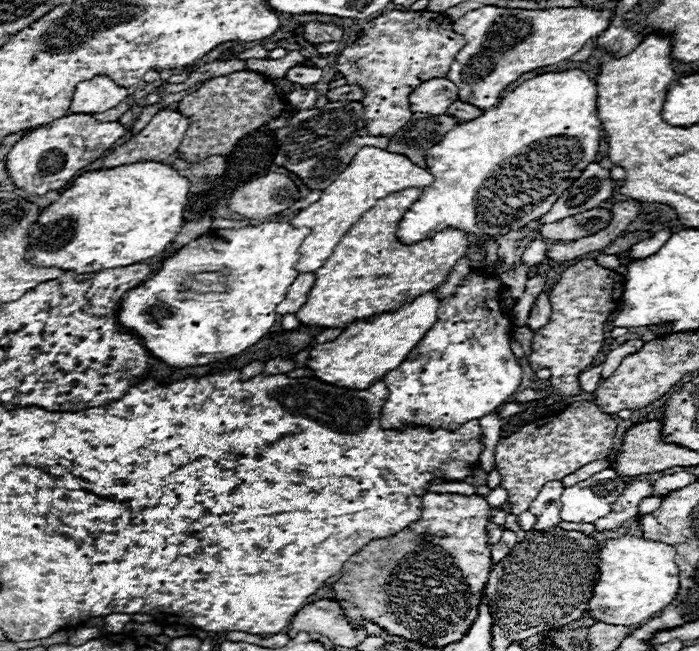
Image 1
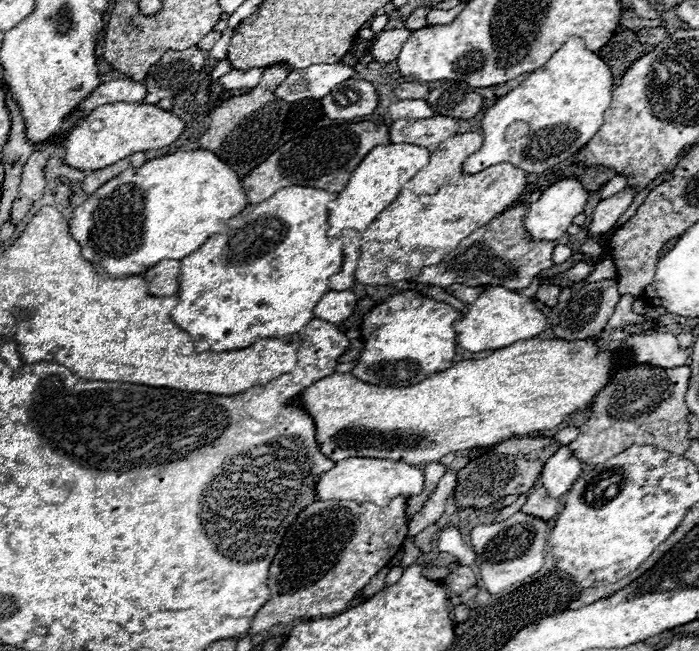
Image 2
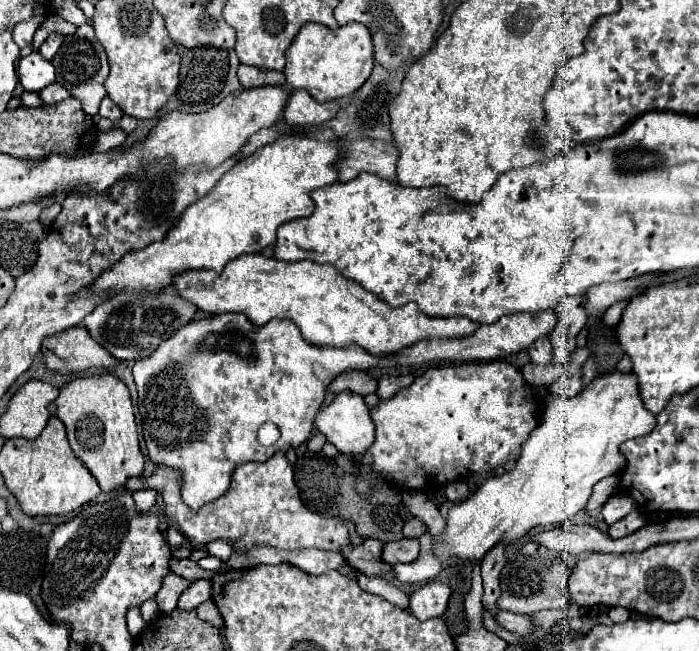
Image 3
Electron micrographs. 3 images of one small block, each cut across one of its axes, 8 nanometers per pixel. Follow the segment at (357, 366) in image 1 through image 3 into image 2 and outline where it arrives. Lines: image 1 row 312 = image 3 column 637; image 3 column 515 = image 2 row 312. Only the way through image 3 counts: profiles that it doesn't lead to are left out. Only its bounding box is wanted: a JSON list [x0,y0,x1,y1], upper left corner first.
[456,286,546,354]

